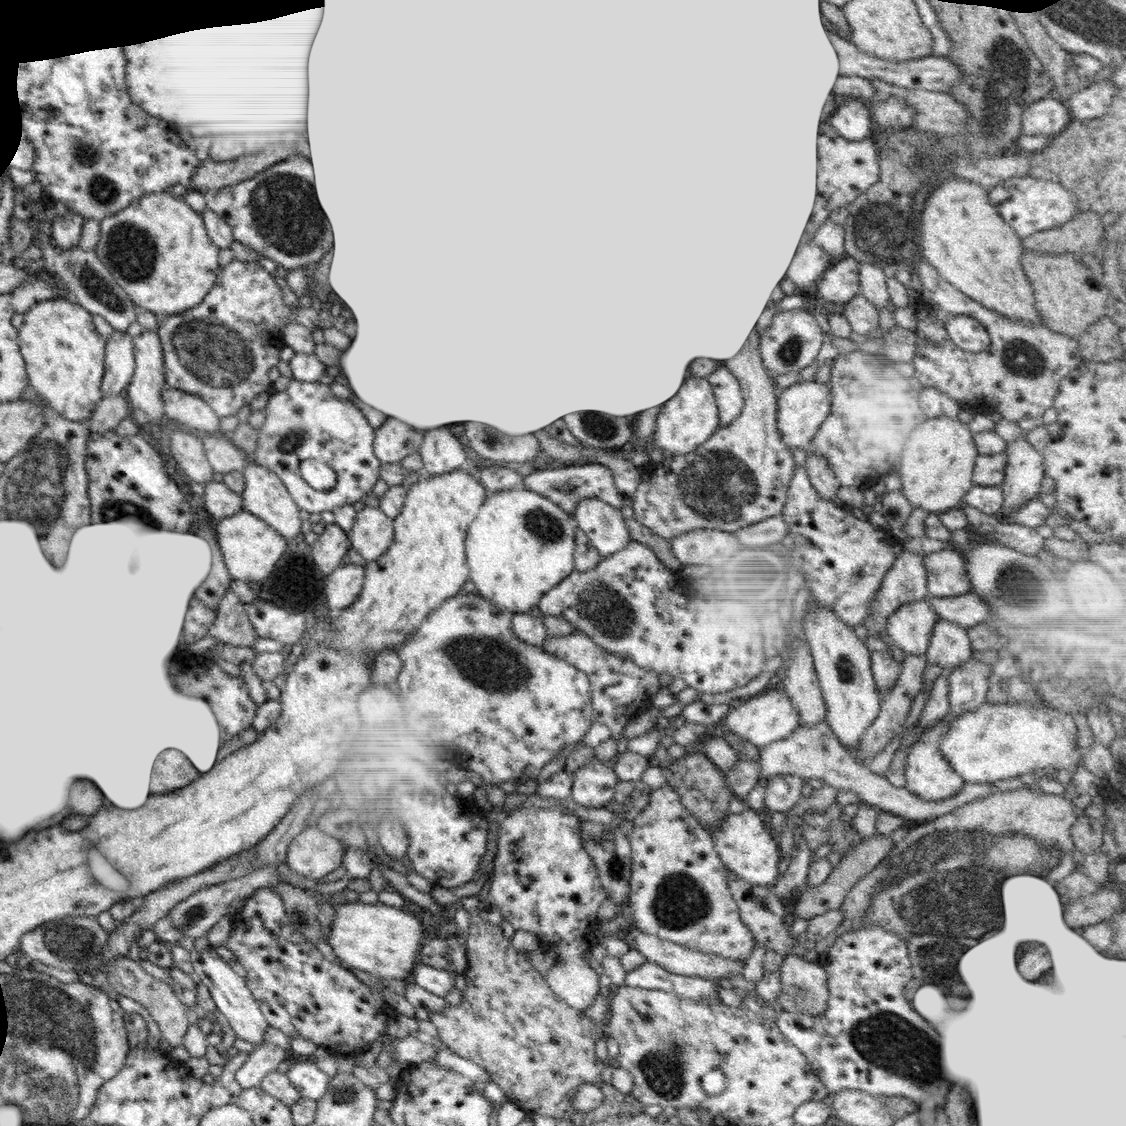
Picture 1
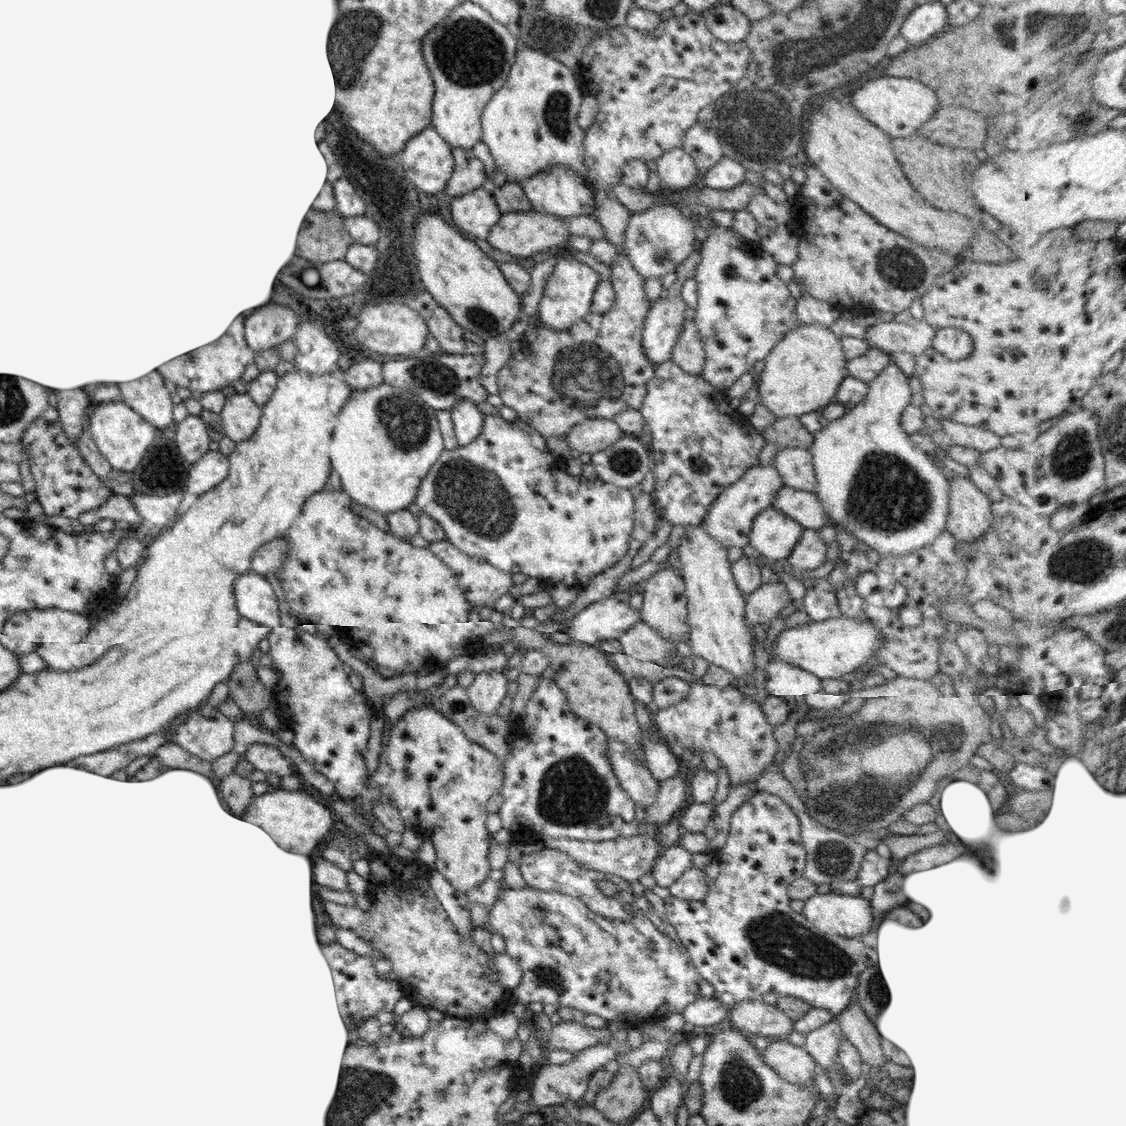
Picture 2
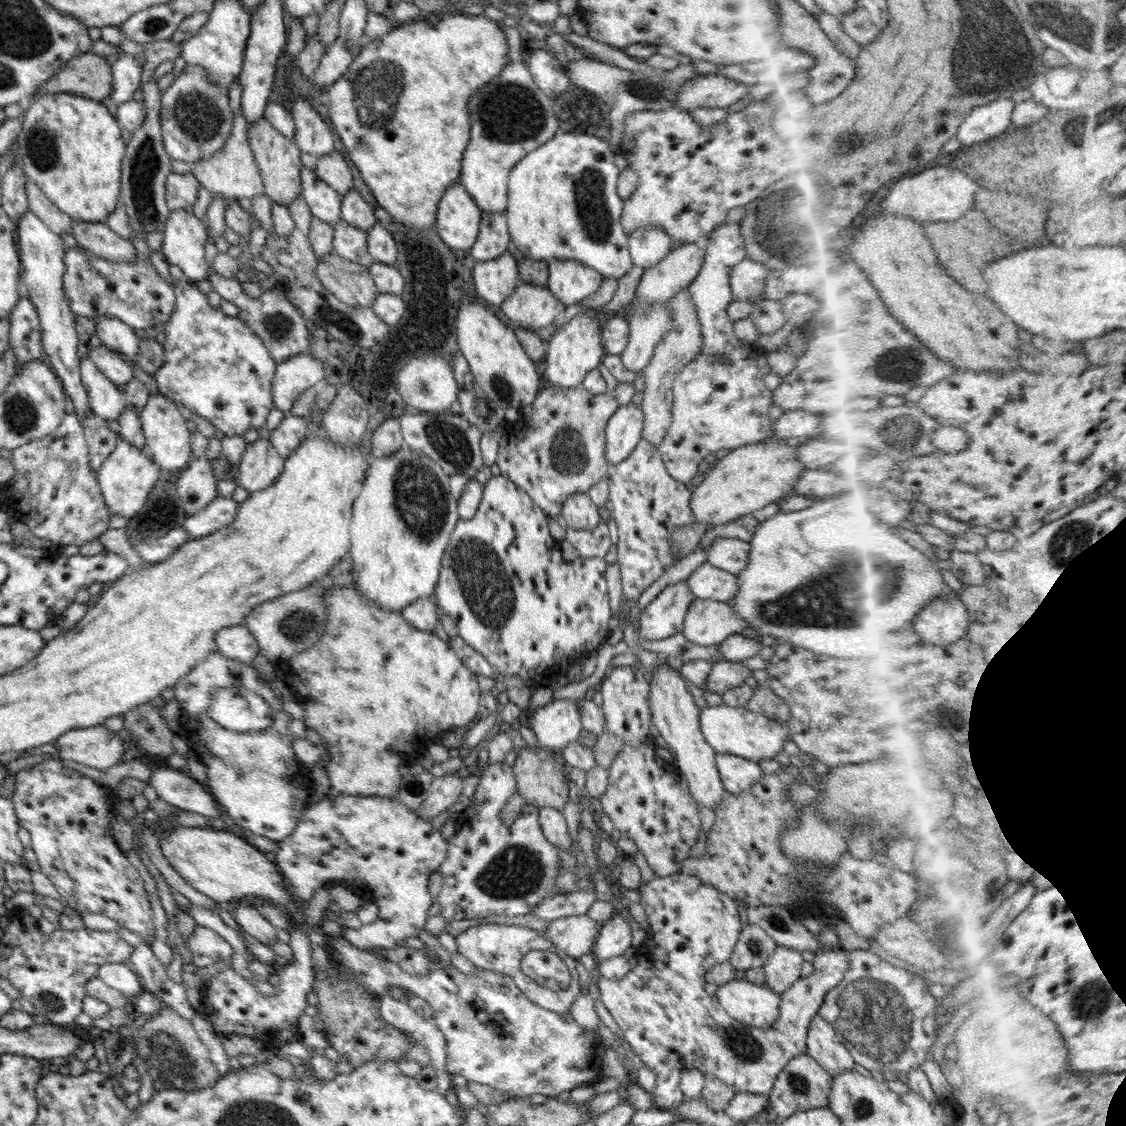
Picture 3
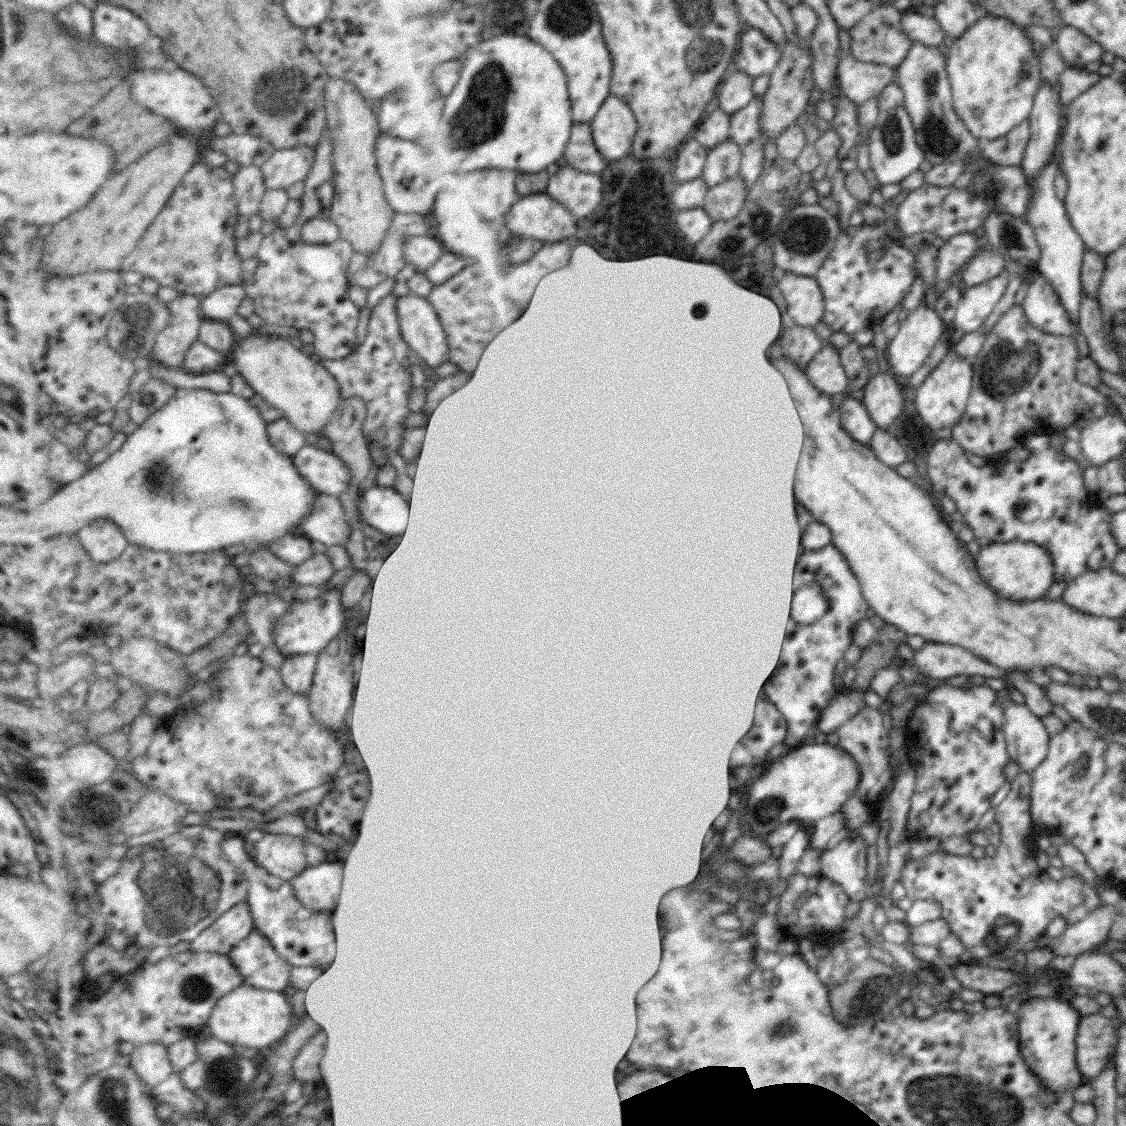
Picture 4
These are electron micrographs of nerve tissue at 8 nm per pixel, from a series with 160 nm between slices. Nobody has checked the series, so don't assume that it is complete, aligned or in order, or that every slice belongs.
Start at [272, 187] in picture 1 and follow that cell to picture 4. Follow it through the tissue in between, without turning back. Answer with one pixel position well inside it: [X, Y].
[878, 37]

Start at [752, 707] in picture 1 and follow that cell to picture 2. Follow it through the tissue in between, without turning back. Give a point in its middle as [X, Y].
[606, 620]

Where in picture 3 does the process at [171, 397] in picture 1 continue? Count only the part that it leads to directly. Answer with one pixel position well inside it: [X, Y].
[112, 333]

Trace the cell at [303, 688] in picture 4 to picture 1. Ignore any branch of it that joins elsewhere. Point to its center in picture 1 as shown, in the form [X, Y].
[928, 776]

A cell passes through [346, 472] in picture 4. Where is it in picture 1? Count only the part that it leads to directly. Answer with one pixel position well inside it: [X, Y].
[969, 611]

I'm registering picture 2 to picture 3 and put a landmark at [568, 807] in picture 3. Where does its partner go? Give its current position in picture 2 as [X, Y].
[623, 725]

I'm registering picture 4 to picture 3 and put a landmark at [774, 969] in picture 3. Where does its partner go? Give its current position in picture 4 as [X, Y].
[282, 849]

